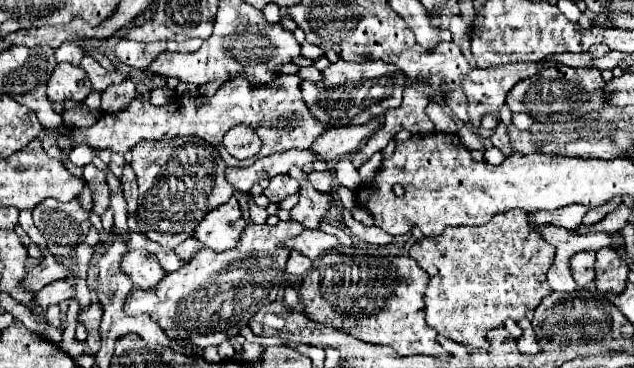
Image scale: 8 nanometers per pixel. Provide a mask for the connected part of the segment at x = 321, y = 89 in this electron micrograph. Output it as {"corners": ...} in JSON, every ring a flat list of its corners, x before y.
{"corners":[[338,59,334,65,322,71,322,81,302,81,302,99,318,121,330,127,364,125,370,121,370,113,384,115,388,109,396,109,402,103,402,91,406,79,394,71,392,65,382,61,348,63]]}

